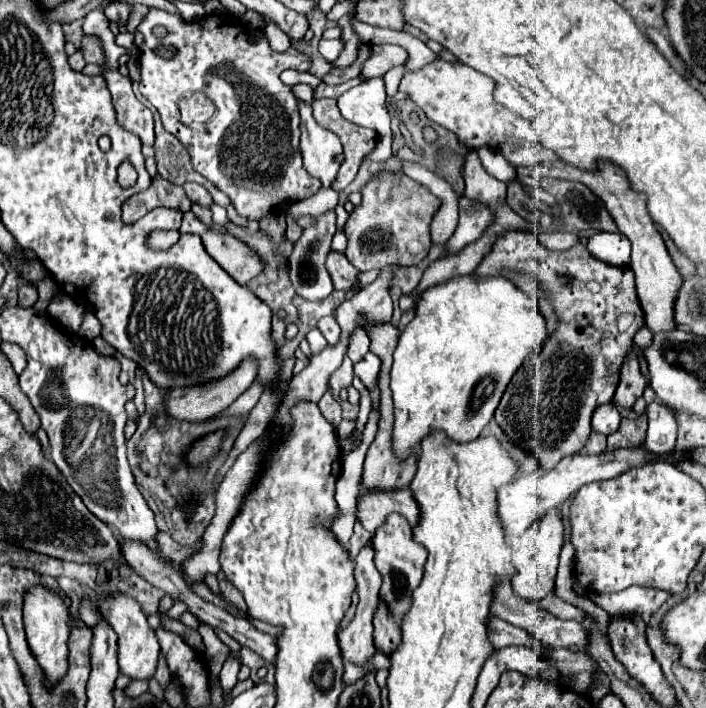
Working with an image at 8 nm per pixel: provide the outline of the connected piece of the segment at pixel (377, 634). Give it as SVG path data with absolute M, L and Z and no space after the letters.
M380 598L378 608L374 610L374 644L378 650L390 654L398 646L398 640L400 640L400 626L390 614L386 602Z

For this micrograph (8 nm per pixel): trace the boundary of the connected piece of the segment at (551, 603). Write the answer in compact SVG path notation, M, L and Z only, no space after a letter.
M550 594L550 596L546 596L546 598L542 600L542 608L546 608L550 614L558 616L560 620L580 620L582 624L586 622L586 612L584 612L584 610L574 608L572 604L560 600L560 598L554 596L554 594Z

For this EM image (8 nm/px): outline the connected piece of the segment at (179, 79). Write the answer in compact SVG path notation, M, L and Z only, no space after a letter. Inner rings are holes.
M150 8L150 12L148 12L148 14L144 16L144 20L140 22L138 30L140 30L142 36L144 36L144 44L140 46L140 56L138 56L138 64L140 64L140 94L160 112L164 128L166 128L170 134L178 136L178 140L182 140L182 144L186 146L186 150L190 150L194 170L196 170L198 174L202 174L206 180L210 180L216 188L220 188L220 190L232 200L232 204L234 204L234 208L238 210L238 214L246 216L248 220L260 220L260 218L266 216L270 210L274 210L278 204L282 204L282 202L286 202L286 200L304 200L304 198L314 196L314 194L320 190L320 188L318 188L318 180L312 180L312 176L302 168L302 156L300 156L300 148L298 148L298 144L300 144L298 98L294 96L292 86L286 86L286 84L280 82L280 74L282 74L284 70L288 70L288 68L298 70L298 72L308 72L308 70L310 70L310 64L312 64L310 56L306 56L304 52L300 52L300 50L294 48L294 46L290 46L286 52L274 52L274 50L270 48L266 36L264 36L262 40L250 42L250 32L248 32L248 28L242 24L240 18L236 18L236 16L232 16L232 14L206 14L206 16L204 16L202 20L198 20L198 22L184 22L178 14L170 14L170 12L166 12L166 10ZM156 26L166 28L166 36L164 36L164 38L158 38L158 36L154 34L154 28L156 28ZM160 44L176 46L176 48L178 48L178 54L176 54L172 60L164 60L164 58L156 56L156 54L154 54L154 48L160 46ZM190 92L204 92L204 94L214 102L216 112L214 112L214 116L212 116L208 122L204 122L204 124L192 124L192 126L184 126L184 124L180 122L178 102L180 102L186 94L190 94Z

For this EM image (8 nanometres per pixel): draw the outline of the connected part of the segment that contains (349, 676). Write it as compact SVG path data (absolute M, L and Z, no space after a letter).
M346 664L346 670L344 670L344 684L350 684L358 678L366 676L366 664Z

